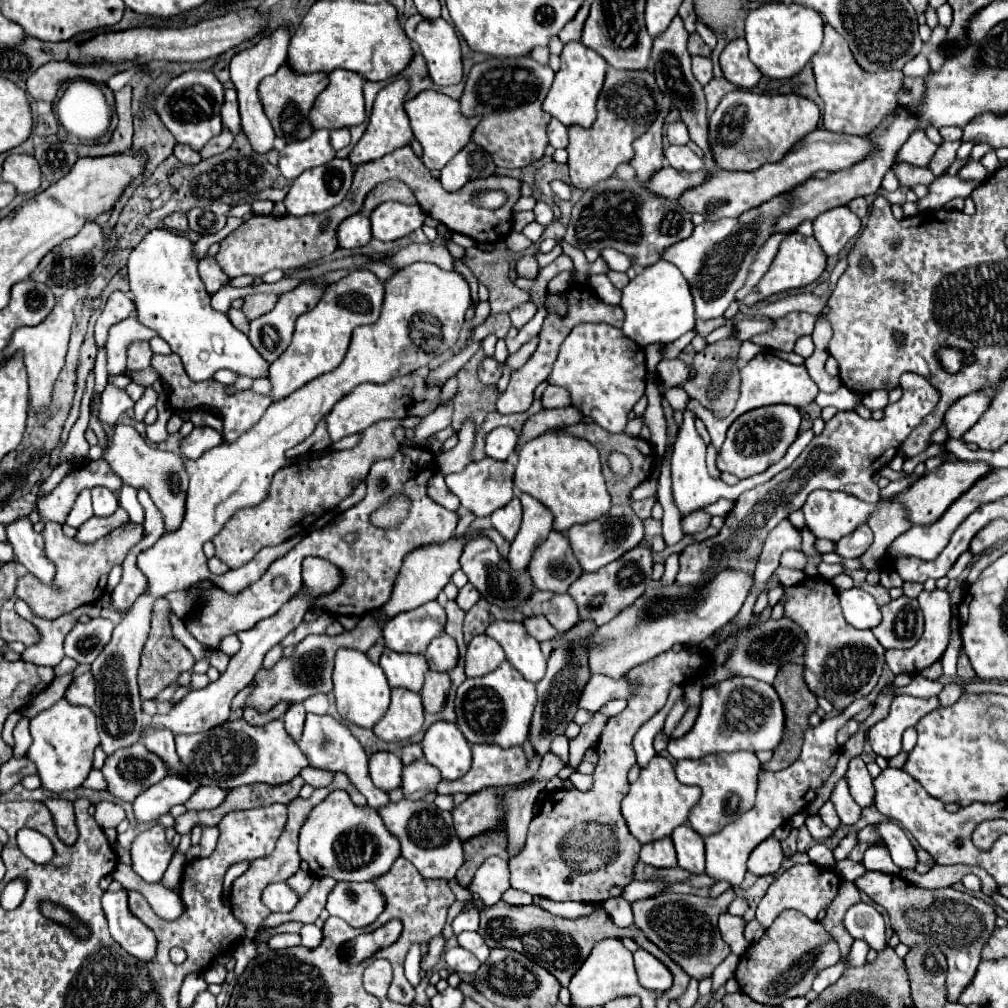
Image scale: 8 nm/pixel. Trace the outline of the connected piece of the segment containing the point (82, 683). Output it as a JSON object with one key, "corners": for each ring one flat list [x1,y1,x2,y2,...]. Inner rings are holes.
{"corners":[[84,673,76,677,70,687,66,689,66,701,70,705,82,705,82,707,94,707,94,679,90,673]]}

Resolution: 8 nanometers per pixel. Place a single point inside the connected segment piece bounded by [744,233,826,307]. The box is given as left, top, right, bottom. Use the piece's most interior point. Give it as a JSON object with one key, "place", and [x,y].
{"place":[800,261]}

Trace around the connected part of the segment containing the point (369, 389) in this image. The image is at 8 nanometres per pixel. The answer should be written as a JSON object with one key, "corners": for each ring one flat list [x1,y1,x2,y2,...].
{"corners":[[396,377,388,383,382,385,374,385,374,383,364,383,360,387,356,387,352,393,348,393,344,399,340,399,336,403,336,407,330,411,330,415,326,417,326,427,330,433,332,443,340,441,346,435,364,431,366,427,370,427,372,423,380,421,380,419,402,419,408,415,428,415,436,409,438,403,438,393,440,387,430,387,426,383,426,379,420,377]]}

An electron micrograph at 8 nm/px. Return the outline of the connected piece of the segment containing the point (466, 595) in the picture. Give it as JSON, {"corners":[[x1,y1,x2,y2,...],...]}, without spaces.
{"corners":[[466,583,466,585,460,589,460,593,458,593,458,597,456,597,456,603,458,603,458,607,462,607,464,611,470,611,470,607,472,607,478,599,480,599,480,593,478,593,470,583]]}

